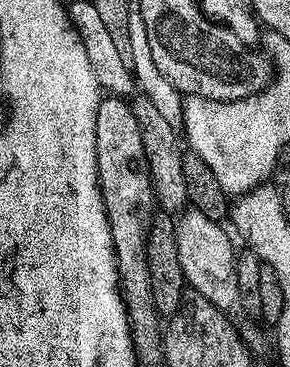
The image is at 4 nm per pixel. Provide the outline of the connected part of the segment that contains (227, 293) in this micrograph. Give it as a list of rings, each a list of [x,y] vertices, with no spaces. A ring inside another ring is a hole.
[[[188,209],[176,223],[178,261],[182,264],[185,284],[192,287],[197,296],[225,313],[241,306],[241,291],[238,285],[236,263],[238,251],[232,248],[232,239],[224,232],[223,222],[206,217],[206,213]]]

